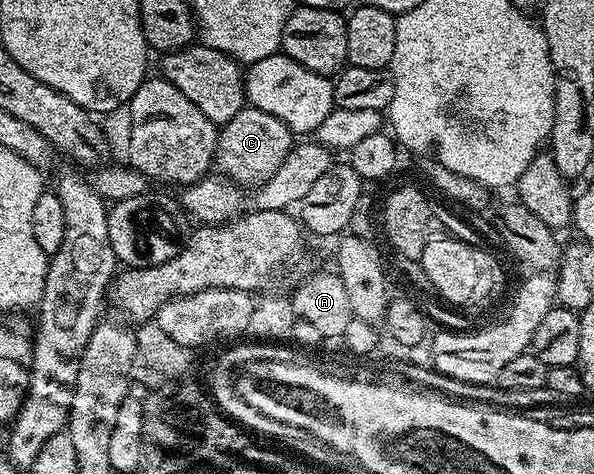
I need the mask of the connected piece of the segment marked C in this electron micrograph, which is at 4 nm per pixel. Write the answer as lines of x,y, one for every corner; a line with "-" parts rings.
247,105
232,120
225,122
218,131
218,146
214,150
214,162
223,175
240,186
257,188
274,175
276,168
284,164
292,145
292,135
276,116
260,112

